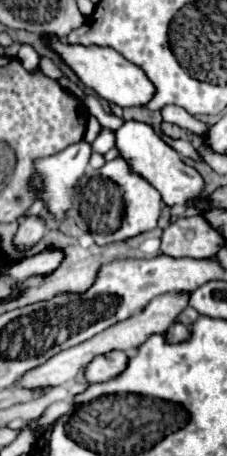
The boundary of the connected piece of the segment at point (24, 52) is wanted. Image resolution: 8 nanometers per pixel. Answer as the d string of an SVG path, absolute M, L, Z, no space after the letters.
M22 45L18 51L17 58L28 71L39 68L39 55L30 45Z

